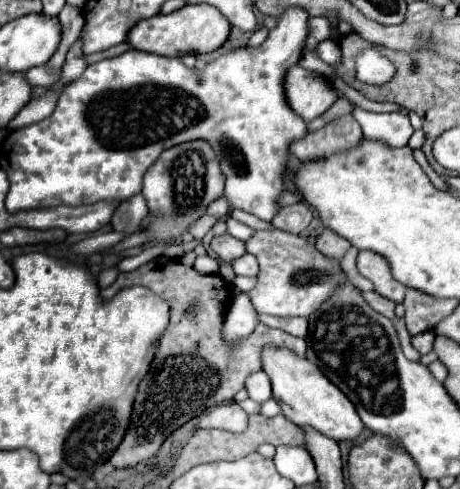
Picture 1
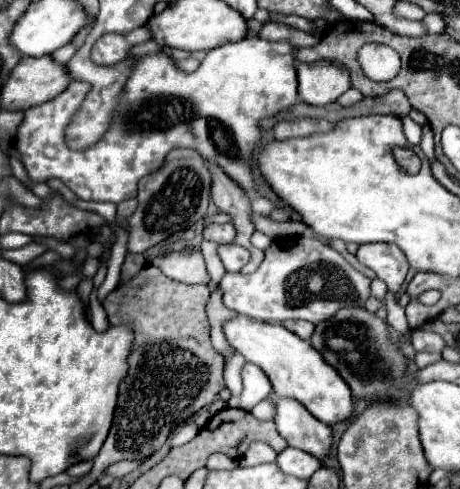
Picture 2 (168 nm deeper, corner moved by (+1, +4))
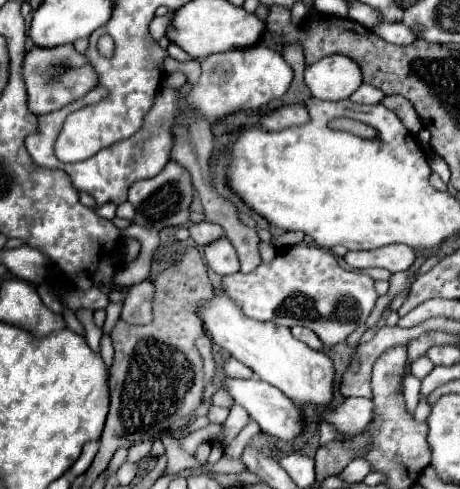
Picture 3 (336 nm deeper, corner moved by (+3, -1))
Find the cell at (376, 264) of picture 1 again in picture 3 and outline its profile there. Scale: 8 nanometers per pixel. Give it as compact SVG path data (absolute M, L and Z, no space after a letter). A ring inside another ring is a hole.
M390 244L368 252L346 252L344 260L352 268L386 268L392 274L408 270L416 260L416 250L404 244Z

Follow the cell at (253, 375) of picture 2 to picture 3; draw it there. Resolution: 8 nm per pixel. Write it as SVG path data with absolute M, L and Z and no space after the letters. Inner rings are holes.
M228 358L228 360L224 360L224 364L222 364L222 370L224 370L224 374L228 376L228 378L252 378L254 376L254 372L248 368L248 366L244 366L242 362L238 362L236 358Z

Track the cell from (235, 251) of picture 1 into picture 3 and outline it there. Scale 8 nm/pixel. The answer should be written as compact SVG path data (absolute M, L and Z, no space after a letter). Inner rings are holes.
M198 222L198 224L188 224L188 230L190 230L190 240L196 244L196 246L206 246L214 240L218 240L224 230L216 224L210 224L210 222Z

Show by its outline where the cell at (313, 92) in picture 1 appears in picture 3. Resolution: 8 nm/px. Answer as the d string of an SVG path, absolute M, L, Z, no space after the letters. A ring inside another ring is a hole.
M326 56L306 68L304 82L314 98L346 100L362 84L362 70L348 56Z

